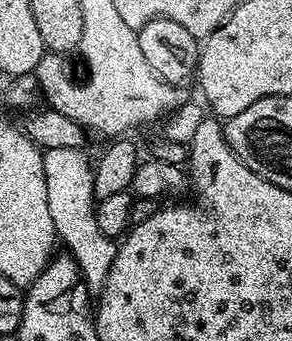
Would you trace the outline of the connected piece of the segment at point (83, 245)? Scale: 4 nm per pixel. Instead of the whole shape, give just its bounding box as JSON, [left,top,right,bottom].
[43,147,117,288]

